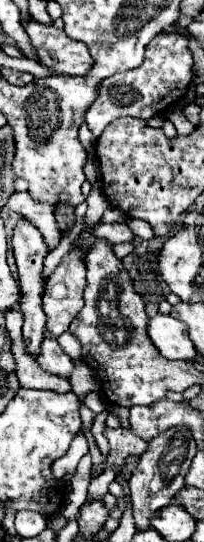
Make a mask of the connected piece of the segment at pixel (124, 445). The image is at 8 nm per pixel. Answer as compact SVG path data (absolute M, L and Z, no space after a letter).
M105 427L103 435L107 437L109 447L111 447L111 451L107 455L107 461L105 461L105 467L115 469L117 475L123 477L125 475L125 465L127 465L125 459L129 459L131 455L139 457L147 449L147 443L141 437L137 437L131 429L123 429L123 427L119 427L119 429Z

